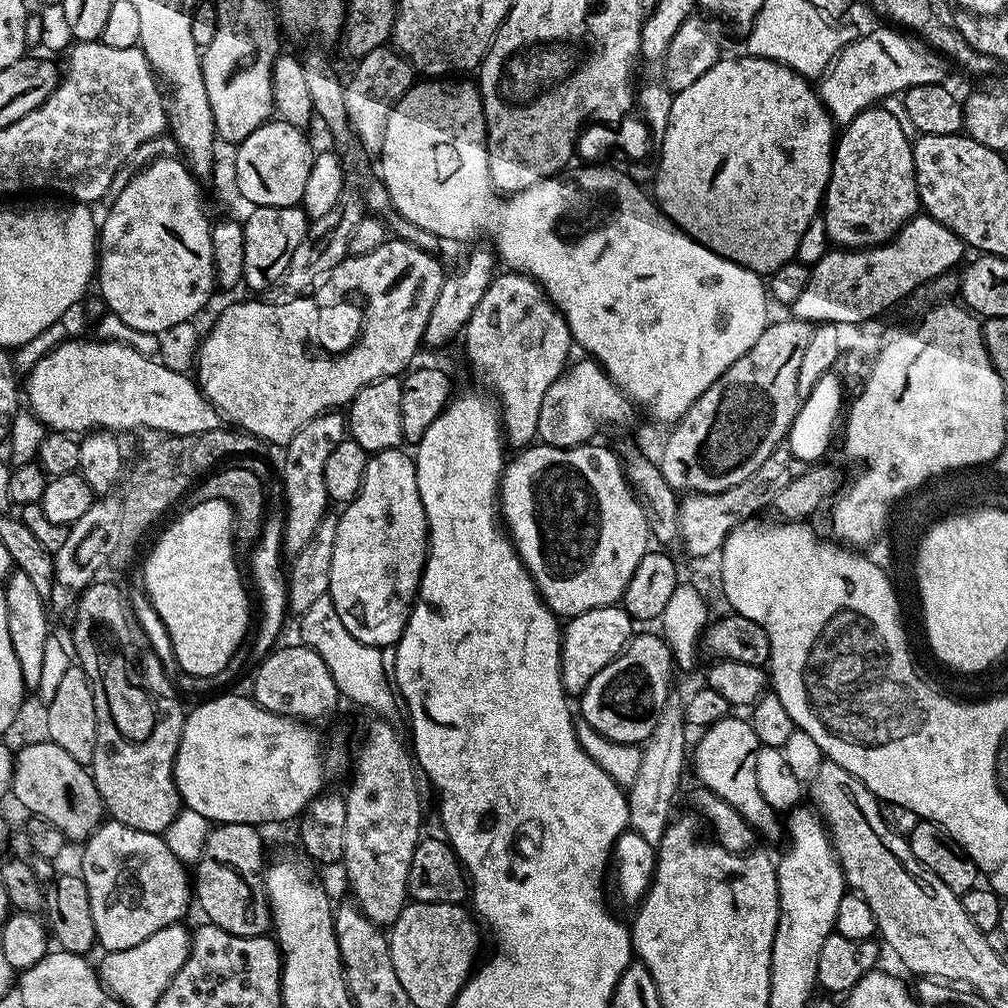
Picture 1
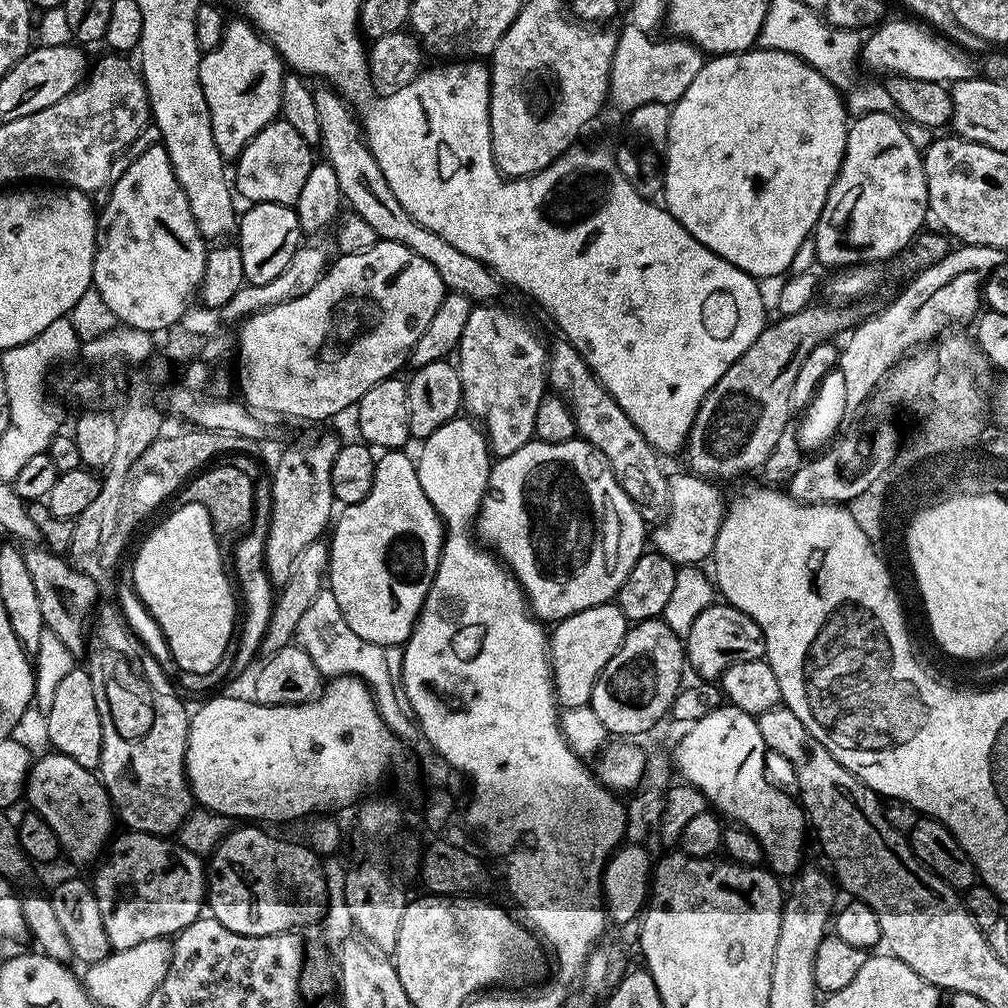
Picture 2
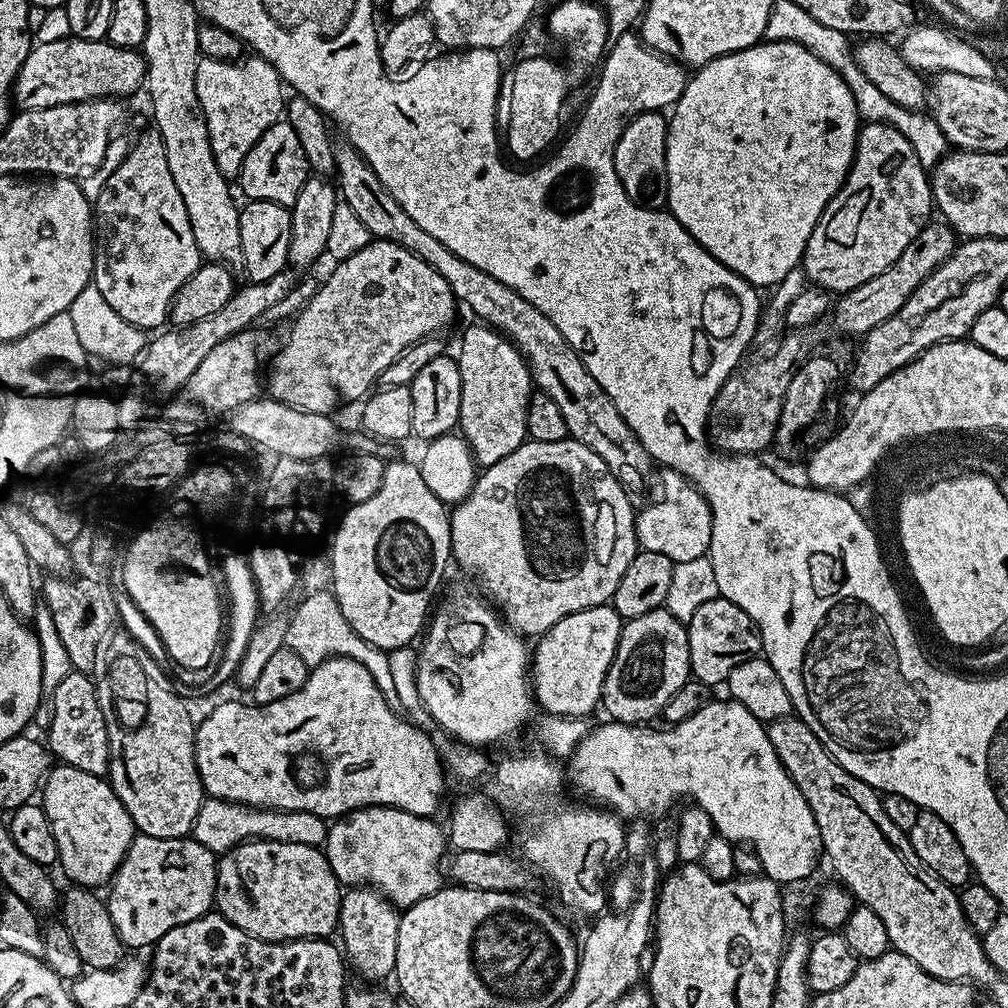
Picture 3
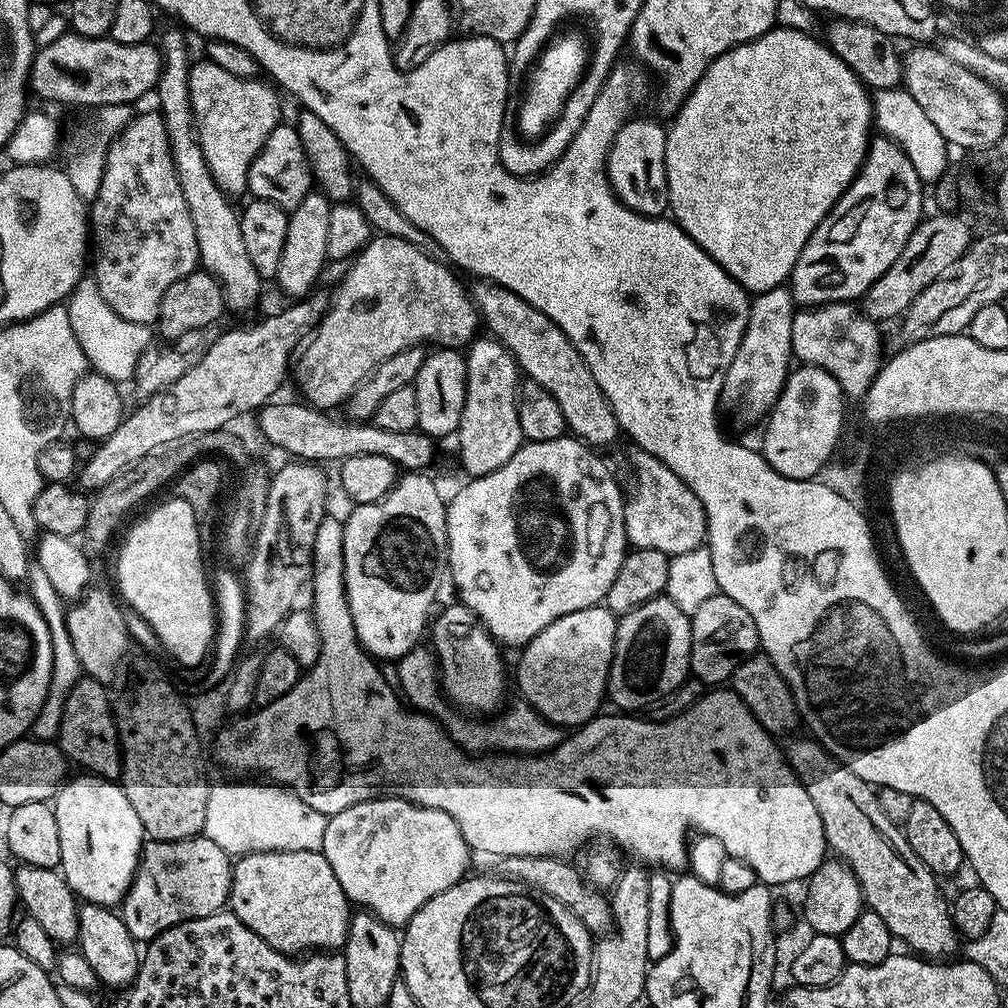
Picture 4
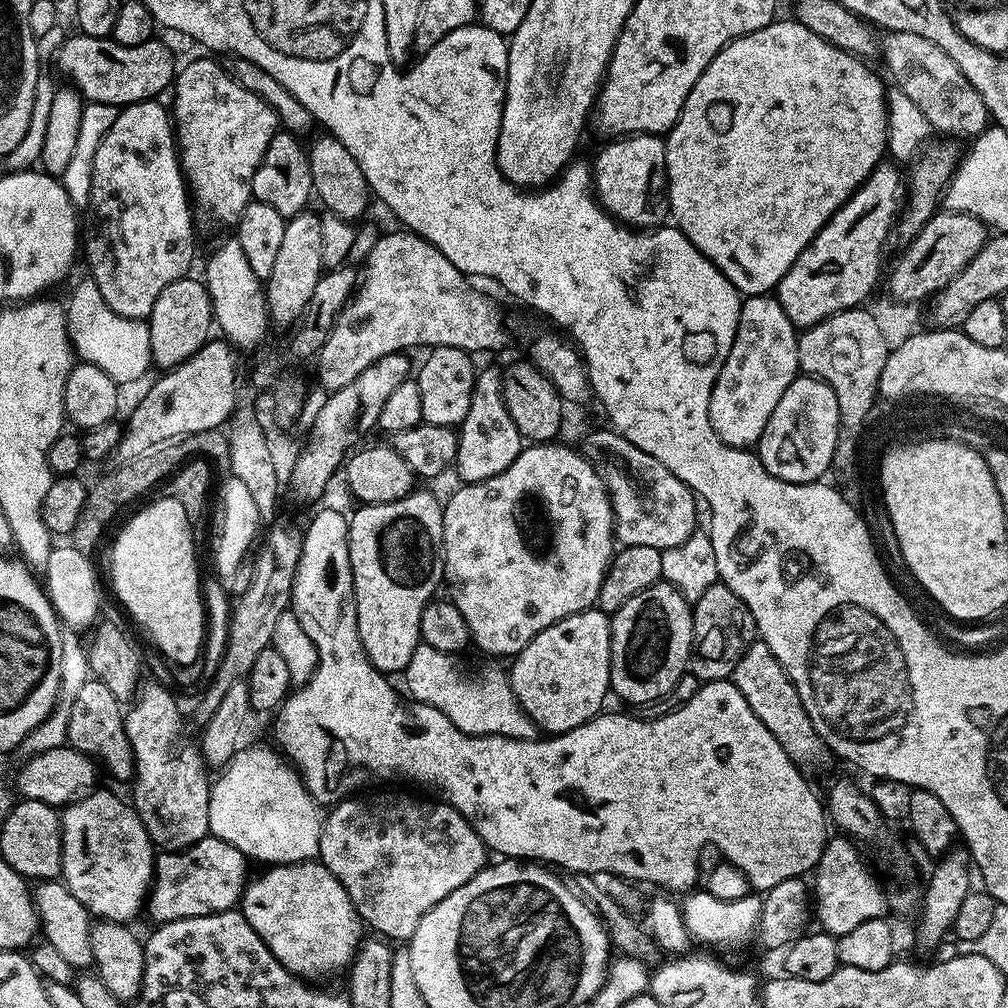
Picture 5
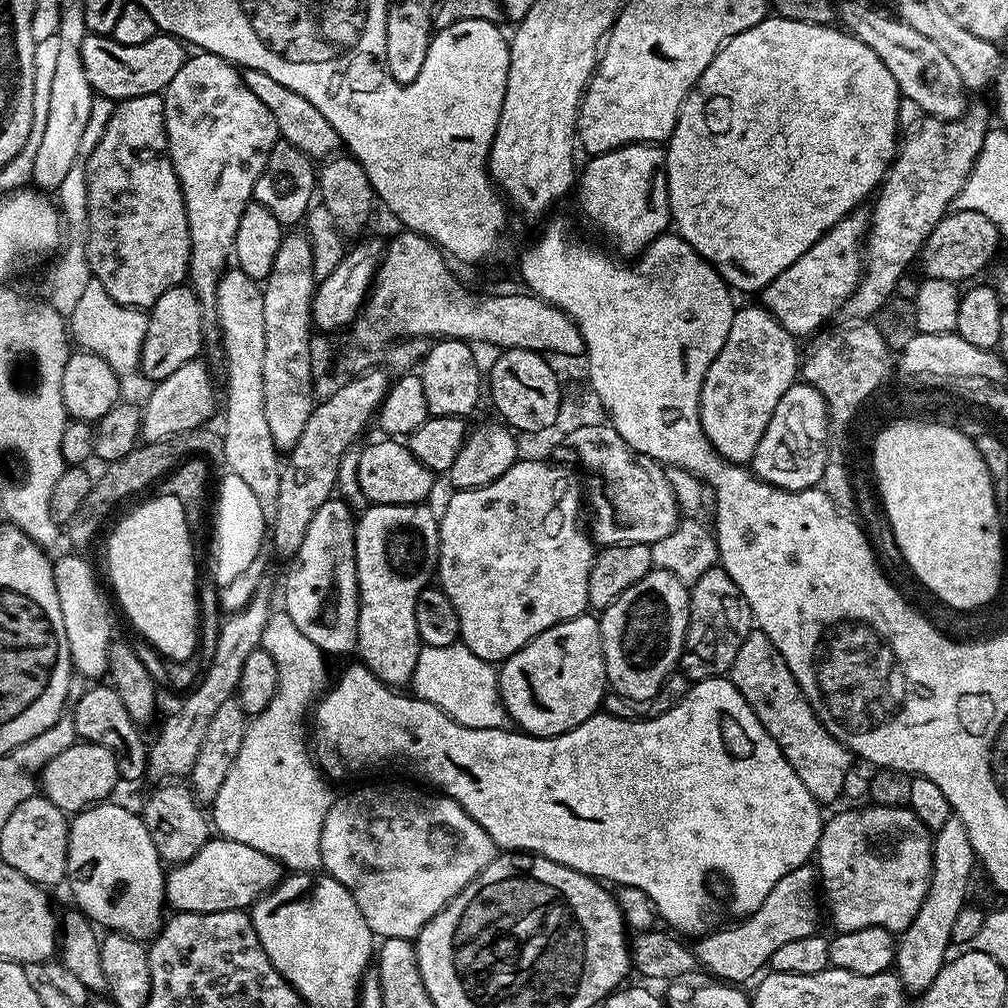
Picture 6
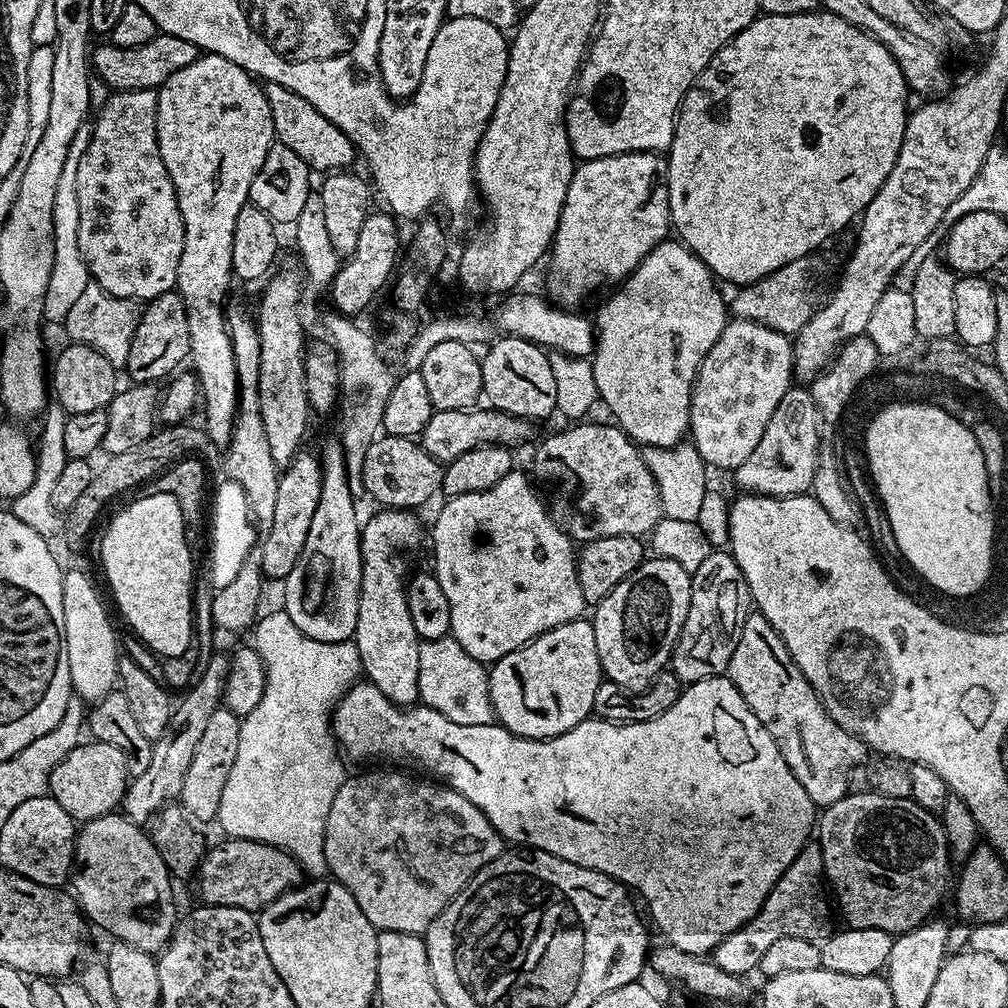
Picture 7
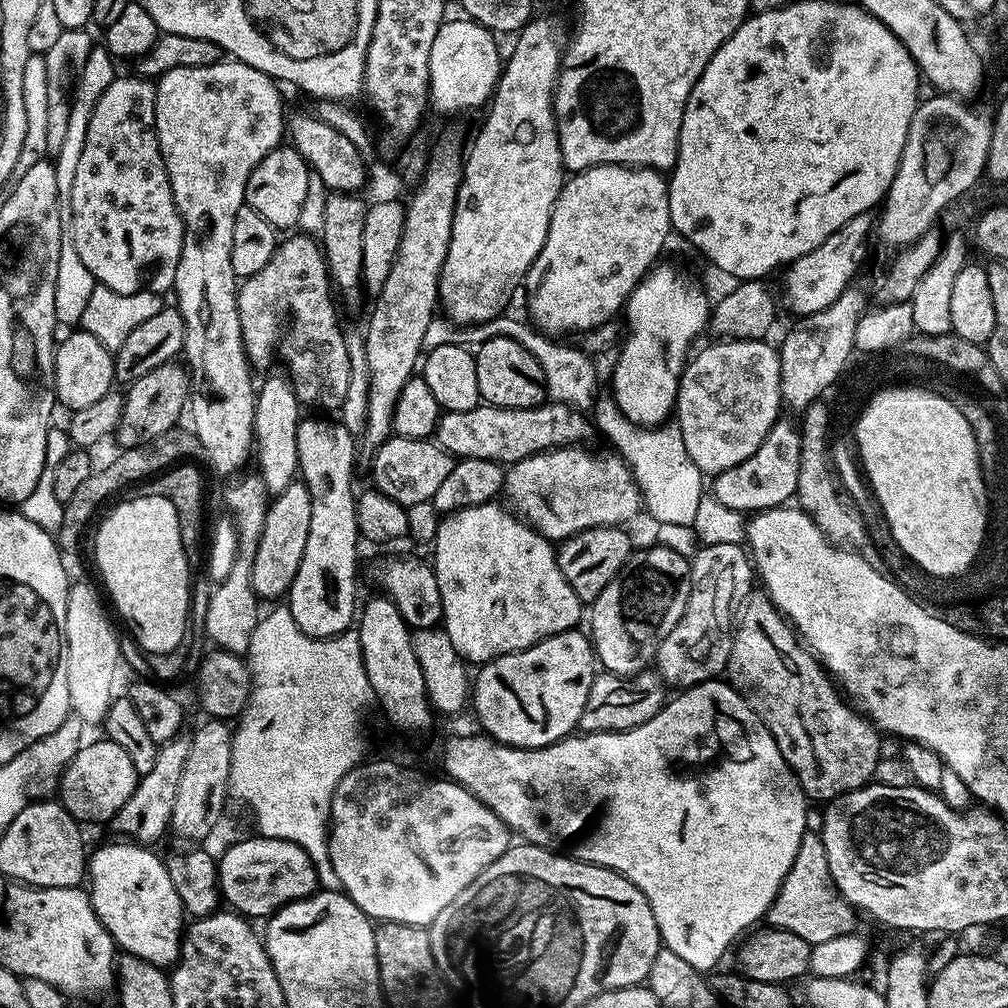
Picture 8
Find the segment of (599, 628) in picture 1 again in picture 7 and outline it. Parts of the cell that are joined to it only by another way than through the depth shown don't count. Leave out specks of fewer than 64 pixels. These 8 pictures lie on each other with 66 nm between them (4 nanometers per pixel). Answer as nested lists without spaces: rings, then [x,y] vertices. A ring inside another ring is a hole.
[[[571,620],[506,654],[487,669],[492,715],[506,730],[531,740],[566,734],[593,715],[594,694],[602,682],[592,621]]]

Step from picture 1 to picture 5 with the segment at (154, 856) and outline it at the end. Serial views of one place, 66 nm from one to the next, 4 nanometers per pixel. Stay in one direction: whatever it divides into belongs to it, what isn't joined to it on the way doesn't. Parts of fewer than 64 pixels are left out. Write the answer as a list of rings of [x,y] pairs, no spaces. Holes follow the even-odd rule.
[[[211,834],[179,852],[161,851],[154,860],[146,912],[156,919],[157,925],[162,925],[171,920],[233,911],[246,887],[244,864],[246,857],[237,848]]]

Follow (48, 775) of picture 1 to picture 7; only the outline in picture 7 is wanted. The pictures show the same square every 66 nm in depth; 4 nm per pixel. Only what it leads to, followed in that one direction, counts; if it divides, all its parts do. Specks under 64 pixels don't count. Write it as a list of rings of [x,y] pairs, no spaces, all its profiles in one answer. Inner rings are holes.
[[[123,814],[99,816],[87,821],[79,829],[70,888],[81,913],[91,923],[93,920],[102,931],[109,932],[113,941],[130,942],[130,946],[138,946],[138,950],[146,950],[153,954],[163,952],[178,919],[176,904],[172,901],[172,883],[173,877],[166,862],[162,862],[162,854],[158,854],[151,835],[127,816]]]

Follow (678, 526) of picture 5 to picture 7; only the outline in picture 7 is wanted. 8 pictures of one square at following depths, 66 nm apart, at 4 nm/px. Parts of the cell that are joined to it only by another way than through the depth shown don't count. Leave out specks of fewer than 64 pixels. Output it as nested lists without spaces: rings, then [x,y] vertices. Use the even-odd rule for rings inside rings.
[[[576,422],[565,432],[556,432],[544,441],[539,441],[536,449],[534,468],[544,476],[560,476],[560,488],[564,492],[576,491],[572,508],[564,504],[560,512],[564,515],[563,527],[576,542],[587,542],[607,536],[647,537],[661,520],[659,486],[647,468],[641,449],[615,423],[606,425]]]

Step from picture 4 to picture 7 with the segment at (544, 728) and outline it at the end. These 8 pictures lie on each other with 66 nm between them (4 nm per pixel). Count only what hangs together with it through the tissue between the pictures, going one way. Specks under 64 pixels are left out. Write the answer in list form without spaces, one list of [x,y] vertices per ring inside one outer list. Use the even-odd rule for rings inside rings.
[[[451,636],[421,641],[418,652],[419,701],[438,710],[450,722],[459,725],[486,725],[493,721],[489,702],[488,673],[479,660],[470,658]],[[460,656],[460,664],[452,668],[452,660]]]

